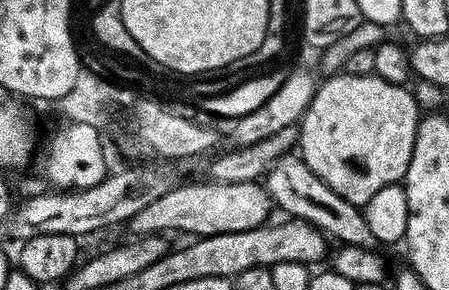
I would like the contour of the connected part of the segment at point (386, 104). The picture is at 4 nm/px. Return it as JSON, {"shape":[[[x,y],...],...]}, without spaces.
{"shape":[[[337,73],[325,78],[316,88],[308,111],[298,124],[298,154],[308,168],[334,193],[346,197],[346,201],[363,205],[386,185],[403,180],[408,172],[410,157],[414,153],[416,130],[422,118],[422,110],[407,86],[382,81],[375,73],[371,75],[346,75]]]}

